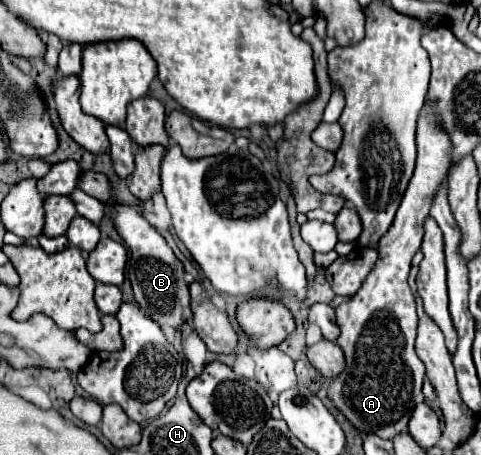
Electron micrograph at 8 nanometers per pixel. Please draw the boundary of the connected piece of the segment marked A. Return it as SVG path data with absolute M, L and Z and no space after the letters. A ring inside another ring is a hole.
M426 100L420 110L416 132L416 170L388 234L380 238L378 260L362 288L348 302L336 308L336 322L342 330L336 342L346 354L346 372L334 378L328 396L360 432L378 434L380 438L394 438L404 432L416 406L414 400L422 400L422 380L426 368L414 350L418 316L414 296L408 286L408 274L412 256L418 252L422 242L424 220L430 216L432 198L440 190L448 174L448 164L452 162L450 136L440 122L432 118L432 106L434 104Z

